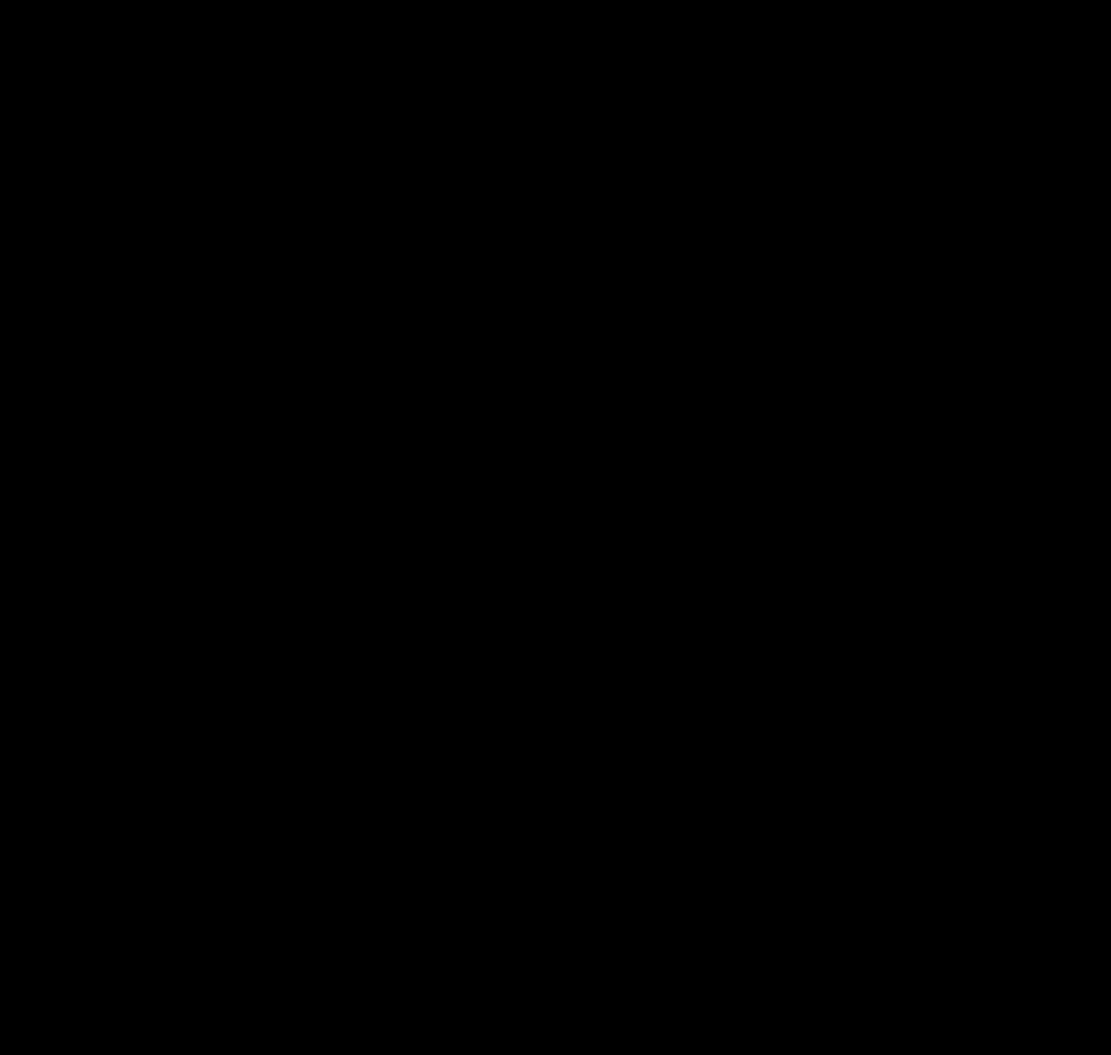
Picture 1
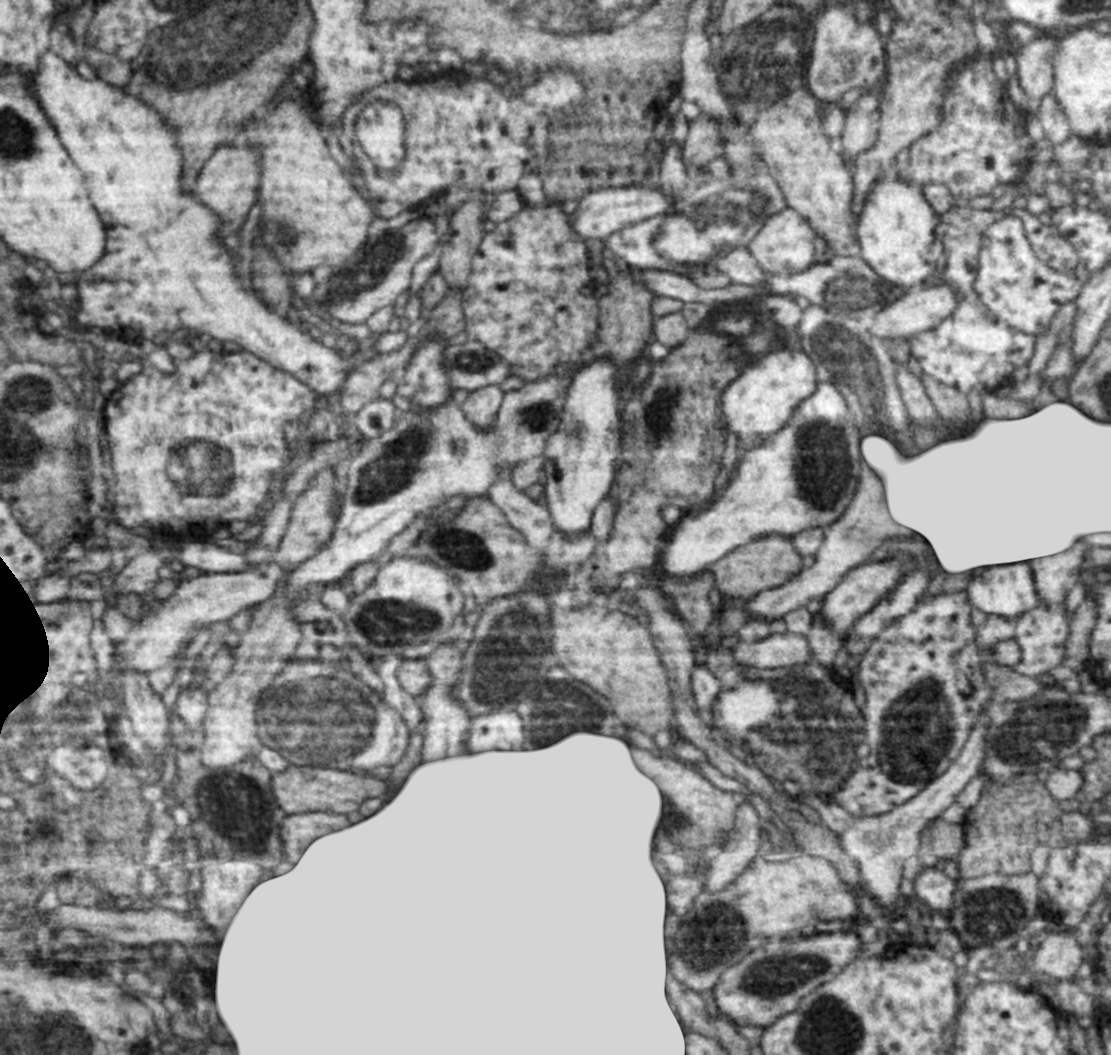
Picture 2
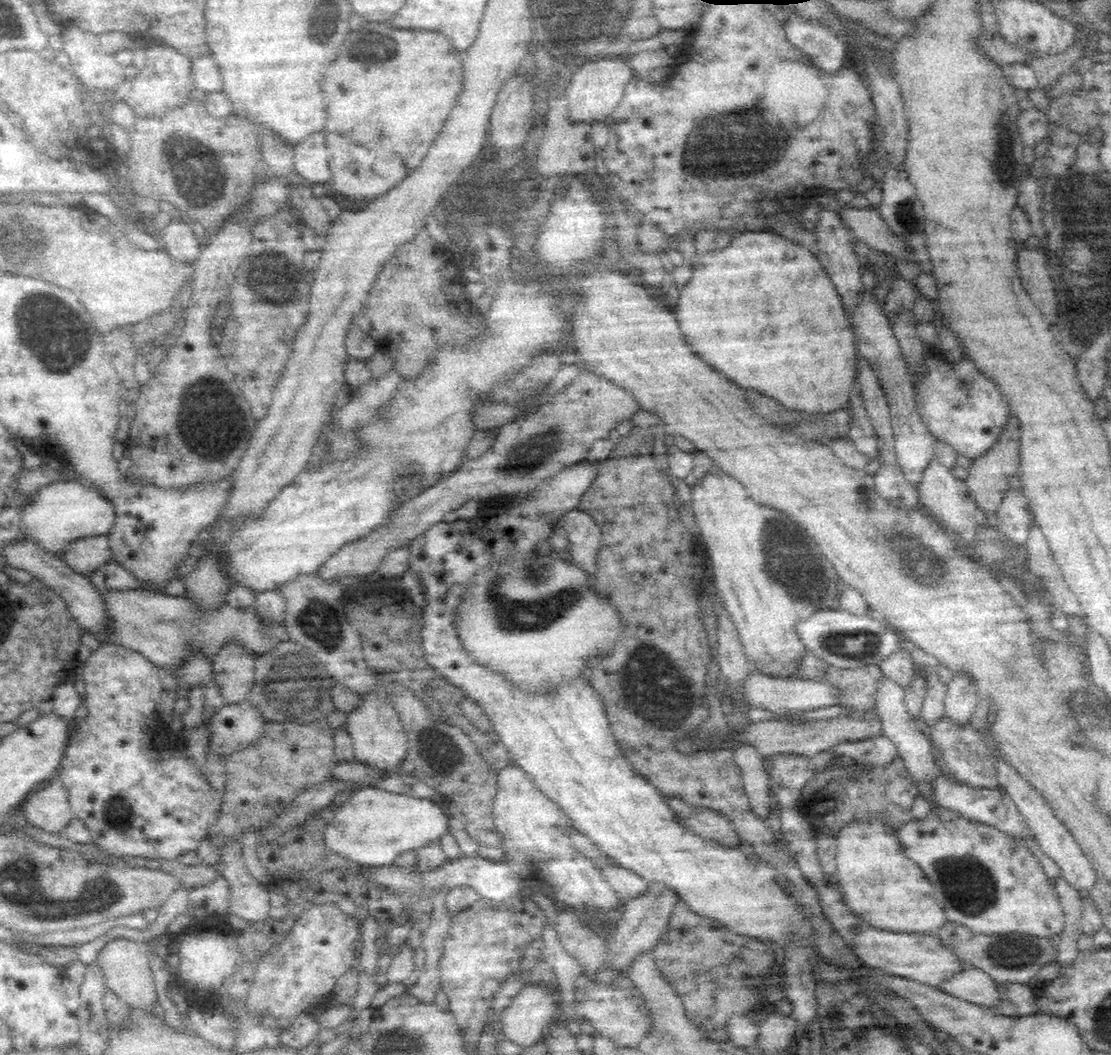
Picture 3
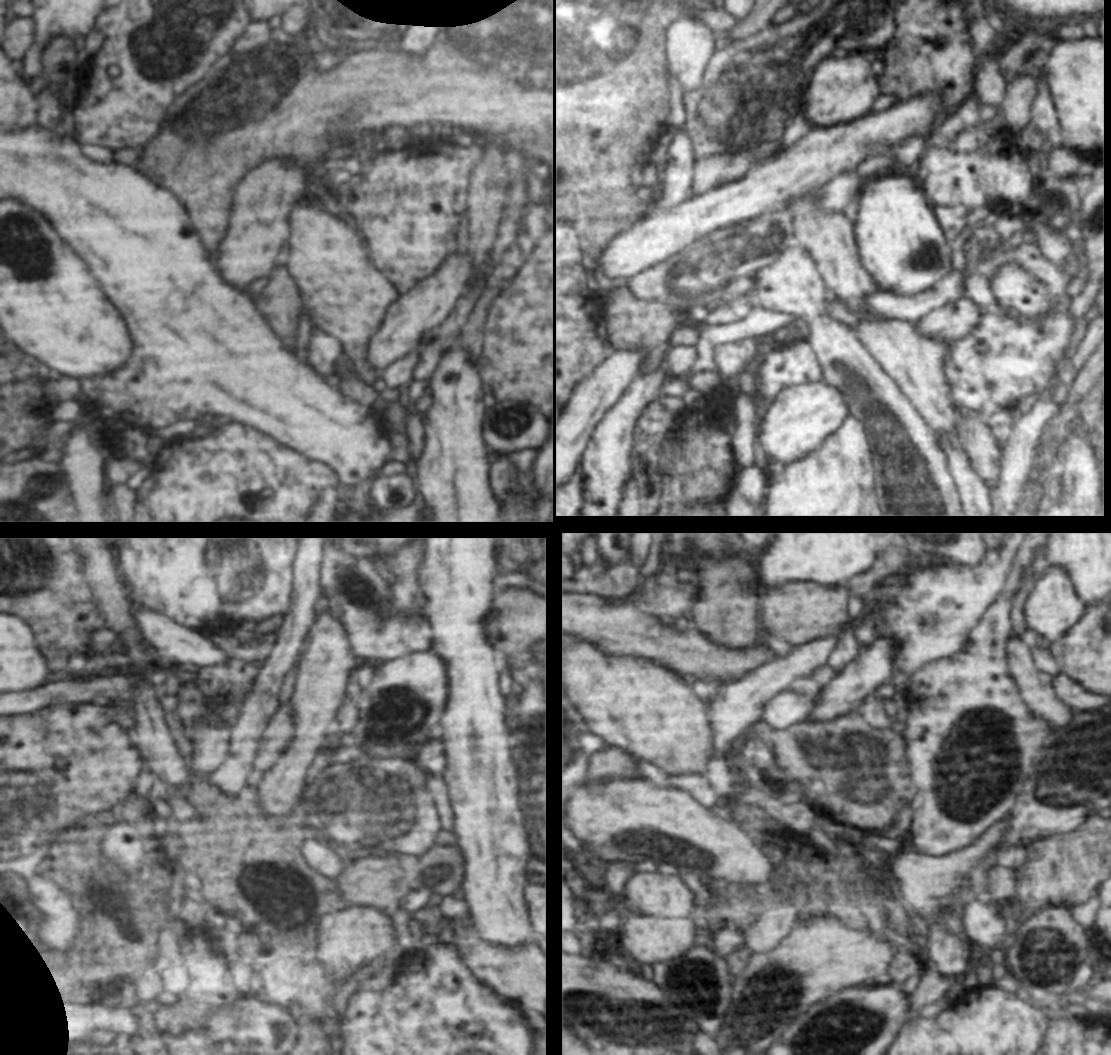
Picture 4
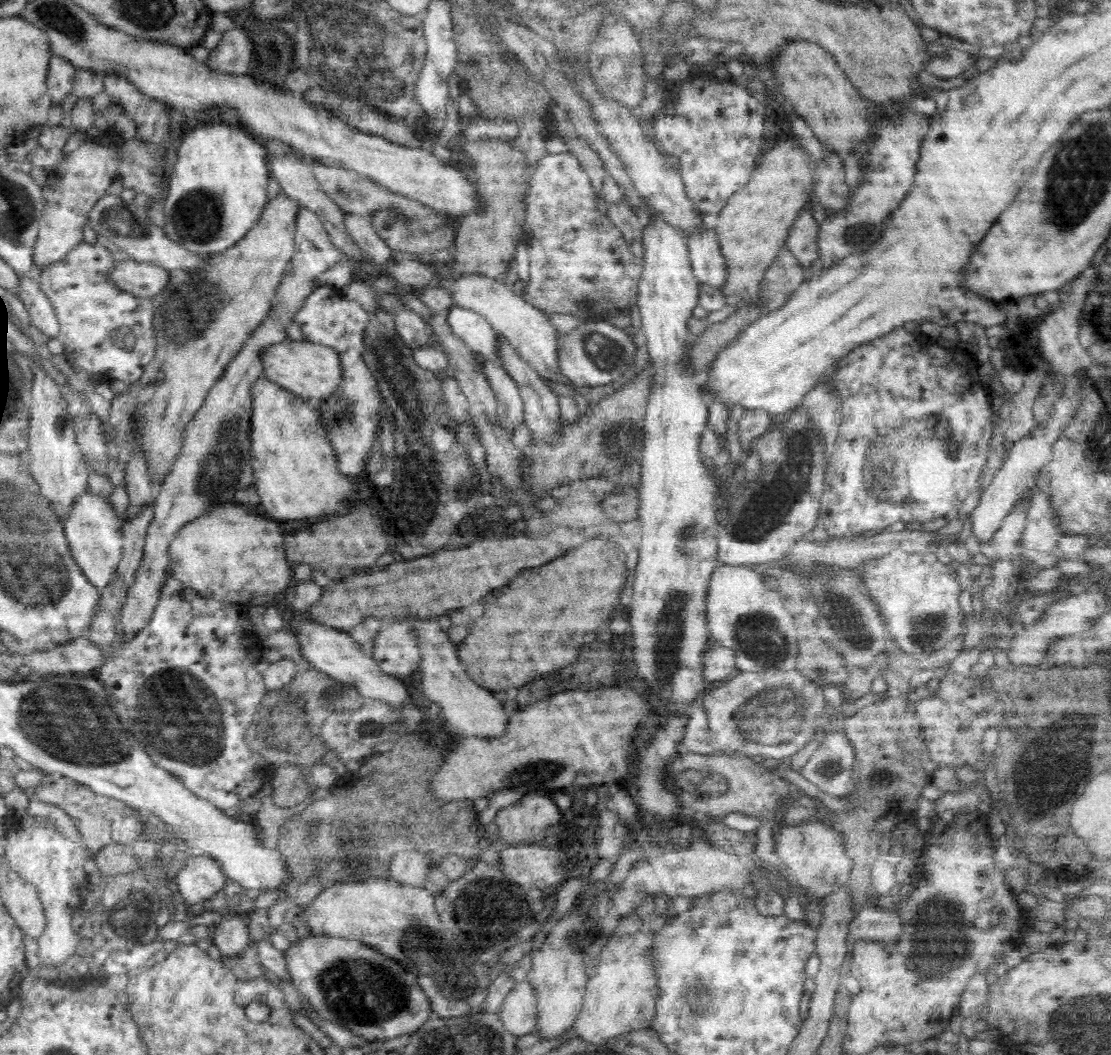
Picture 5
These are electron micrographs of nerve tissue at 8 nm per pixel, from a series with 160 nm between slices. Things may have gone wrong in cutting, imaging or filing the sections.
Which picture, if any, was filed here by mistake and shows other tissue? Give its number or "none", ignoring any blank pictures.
3

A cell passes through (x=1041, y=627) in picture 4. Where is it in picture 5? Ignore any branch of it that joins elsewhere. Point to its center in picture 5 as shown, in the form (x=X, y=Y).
(x=93, y=532)

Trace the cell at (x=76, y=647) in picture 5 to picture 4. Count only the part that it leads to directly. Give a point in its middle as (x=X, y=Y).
(x=1072, y=692)

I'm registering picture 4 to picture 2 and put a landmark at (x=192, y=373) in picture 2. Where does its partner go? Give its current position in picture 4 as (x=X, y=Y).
(x=213, y=458)

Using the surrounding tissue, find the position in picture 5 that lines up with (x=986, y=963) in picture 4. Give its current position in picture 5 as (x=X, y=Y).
(x=190, y=920)

